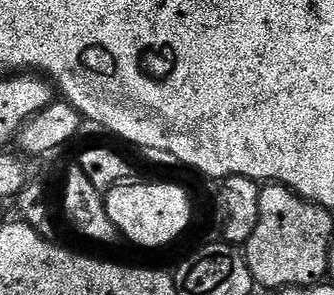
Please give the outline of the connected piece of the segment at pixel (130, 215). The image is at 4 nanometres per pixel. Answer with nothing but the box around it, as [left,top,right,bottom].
[104,181,192,249]

